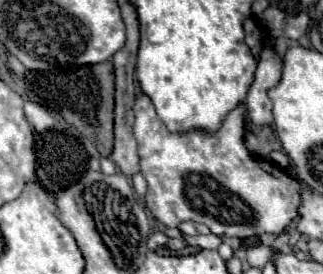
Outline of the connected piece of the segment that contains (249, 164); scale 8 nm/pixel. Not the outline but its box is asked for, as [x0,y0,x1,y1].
[135,95,301,237]

